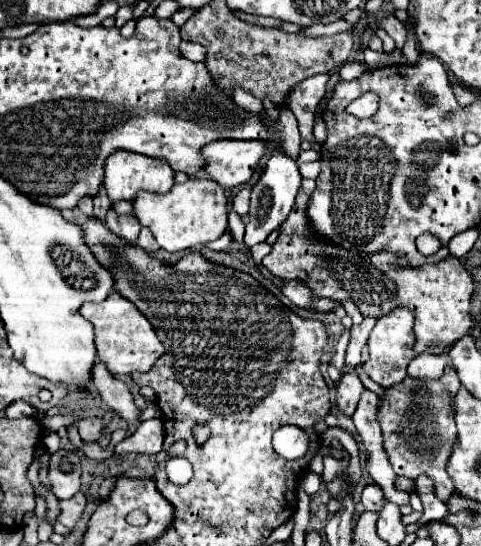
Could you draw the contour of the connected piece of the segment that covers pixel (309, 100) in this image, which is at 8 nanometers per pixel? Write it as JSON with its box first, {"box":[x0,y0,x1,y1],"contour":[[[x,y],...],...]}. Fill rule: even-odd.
{"box":[288,73,330,143],"contour":[[[318,73],[314,77],[310,77],[302,85],[294,87],[294,93],[288,101],[288,107],[292,109],[292,113],[298,119],[300,135],[306,137],[310,143],[314,143],[314,137],[312,137],[314,111],[316,111],[316,105],[322,101],[324,93],[326,93],[328,79],[330,79],[330,75],[326,75],[326,73]]]}

